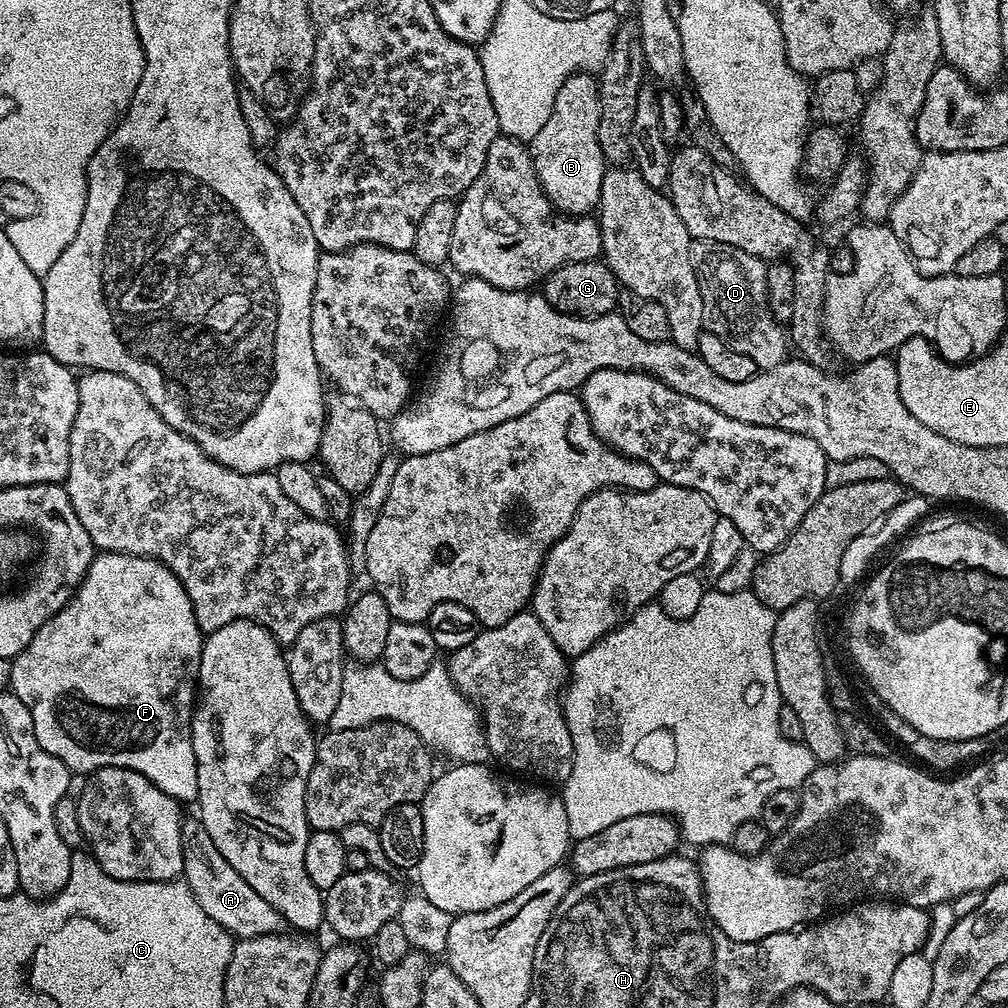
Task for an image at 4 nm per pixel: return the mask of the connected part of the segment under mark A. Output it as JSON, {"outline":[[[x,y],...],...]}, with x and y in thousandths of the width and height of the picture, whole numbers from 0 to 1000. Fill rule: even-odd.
{"outline":[[[197,812],[184,813],[181,816],[181,847],[183,848],[183,863],[181,872],[188,879],[192,891],[196,891],[196,899],[204,903],[212,915],[225,923],[231,931],[247,933],[257,929],[269,929],[279,924],[280,910],[278,906],[259,891],[254,884],[216,847],[216,839],[212,839],[212,831],[204,827],[204,819]]]}

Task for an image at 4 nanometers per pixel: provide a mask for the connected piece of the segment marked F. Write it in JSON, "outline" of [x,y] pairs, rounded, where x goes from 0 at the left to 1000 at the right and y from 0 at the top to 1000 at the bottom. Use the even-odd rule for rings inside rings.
{"outline":[[[99,548],[92,551],[91,561],[88,562],[83,575],[76,583],[60,608],[47,615],[34,629],[30,641],[20,647],[12,655],[12,678],[10,686],[17,690],[30,704],[30,712],[34,716],[34,728],[42,739],[46,748],[54,748],[67,761],[68,766],[90,768],[98,762],[124,762],[141,768],[161,788],[169,788],[174,794],[180,796],[193,795],[196,788],[196,760],[192,752],[190,739],[190,708],[196,693],[196,672],[198,669],[198,650],[202,644],[203,628],[198,626],[196,617],[192,613],[192,605],[181,577],[164,560],[150,556],[147,552],[130,552],[116,548]]]}

